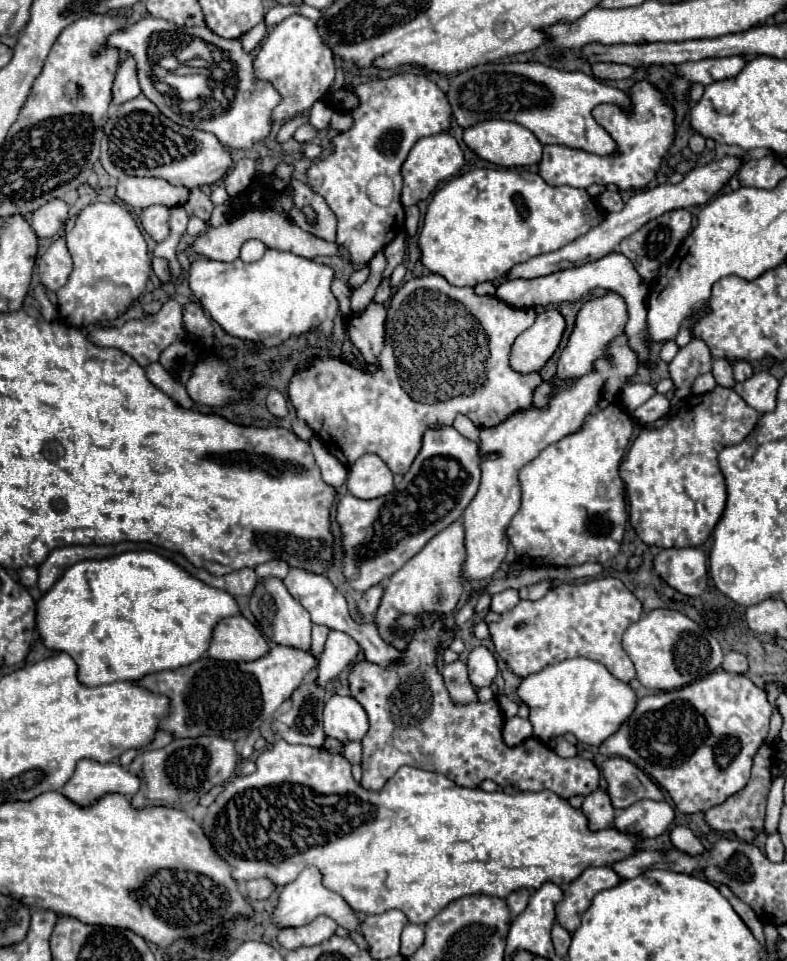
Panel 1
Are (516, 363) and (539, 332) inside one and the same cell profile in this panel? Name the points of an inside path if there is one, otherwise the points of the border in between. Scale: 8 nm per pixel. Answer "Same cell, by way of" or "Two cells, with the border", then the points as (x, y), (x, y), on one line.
Same cell, by way of (526, 347)

